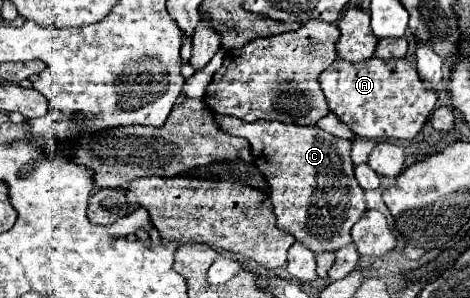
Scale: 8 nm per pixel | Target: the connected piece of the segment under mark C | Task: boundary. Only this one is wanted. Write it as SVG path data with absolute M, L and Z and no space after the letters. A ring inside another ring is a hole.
M216 116L216 122L224 130L240 138L246 138L250 142L254 164L258 164L260 172L268 180L276 226L280 230L292 234L298 242L308 246L314 254L336 252L340 246L348 246L352 242L350 230L366 212L366 204L364 204L364 190L354 178L354 164L350 160L350 148L352 148L350 140L336 138L318 126L296 126L296 124L268 122L268 120L246 124L236 118L220 118L220 116Z

